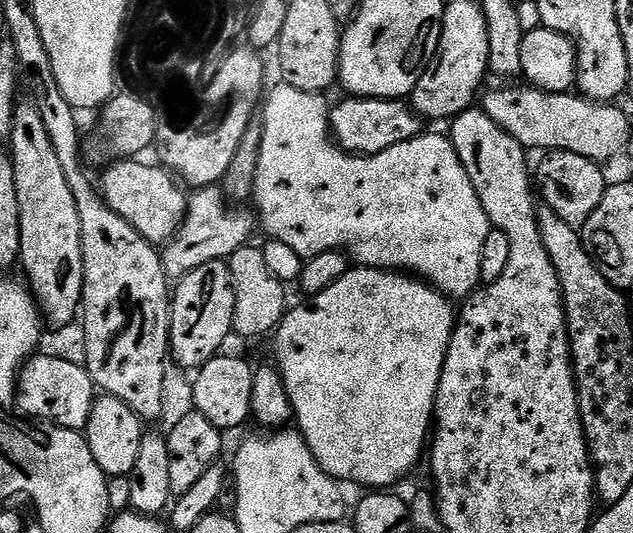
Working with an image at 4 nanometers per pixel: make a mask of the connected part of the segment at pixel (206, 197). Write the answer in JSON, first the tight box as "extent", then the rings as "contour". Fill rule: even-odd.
{"extent":[162,185,258,281],"contour":[[[213,185],[193,190],[188,198],[182,225],[162,251],[164,271],[169,280],[179,281],[186,273],[198,269],[198,265],[206,265],[206,261],[227,261],[238,249],[249,246],[251,239],[248,238],[252,230],[257,230],[258,219],[251,210],[244,210],[248,209],[237,209],[230,205],[230,200],[224,196],[223,186]]]}

